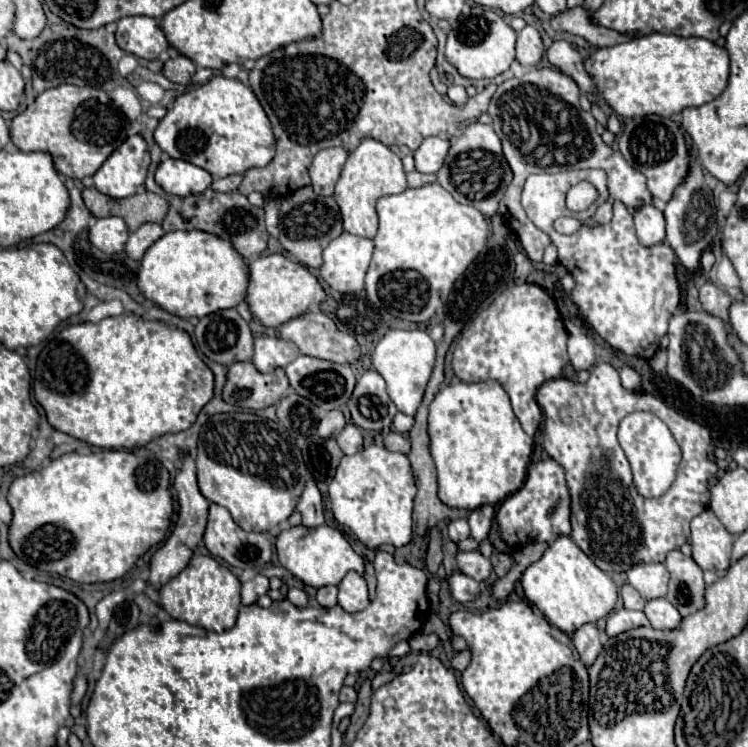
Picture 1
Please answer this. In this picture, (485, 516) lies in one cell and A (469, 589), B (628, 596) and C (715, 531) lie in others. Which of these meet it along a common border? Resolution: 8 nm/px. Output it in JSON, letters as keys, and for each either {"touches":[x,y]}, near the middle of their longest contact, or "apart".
{"A":"apart","B":"apart","C":"apart"}

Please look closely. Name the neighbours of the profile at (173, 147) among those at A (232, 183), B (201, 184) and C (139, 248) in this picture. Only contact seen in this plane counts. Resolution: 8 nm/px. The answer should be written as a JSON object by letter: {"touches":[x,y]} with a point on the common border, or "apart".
{"A":{"touches":[220,177]},"B":{"touches":[191,163]},"C":"apart"}

